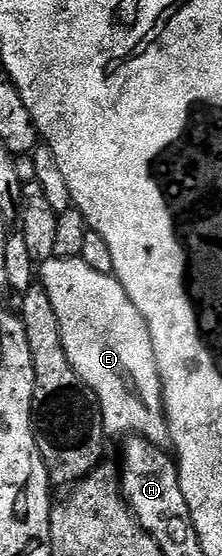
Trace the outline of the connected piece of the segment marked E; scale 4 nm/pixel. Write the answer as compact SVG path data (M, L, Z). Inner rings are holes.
M52 258L39 266L39 285L51 296L55 316L59 316L59 328L63 332L63 348L67 348L67 360L79 372L79 376L93 389L101 401L106 435L136 436L164 447L170 441L169 420L165 417L165 395L161 393L161 373L155 360L155 348L151 344L151 332L135 304L127 296L113 274L95 272L79 258Z

